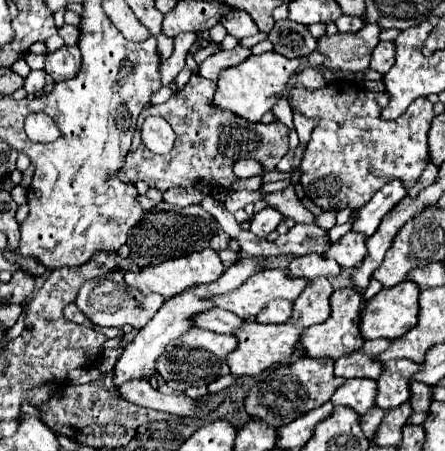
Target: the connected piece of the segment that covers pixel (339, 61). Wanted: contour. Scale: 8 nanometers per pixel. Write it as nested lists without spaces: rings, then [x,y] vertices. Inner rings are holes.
[[[367,23],[357,33],[337,33],[333,37],[321,37],[317,51],[327,55],[325,67],[341,69],[347,73],[347,79],[353,79],[357,71],[365,71],[371,61],[371,51],[379,43],[381,27],[375,23]]]

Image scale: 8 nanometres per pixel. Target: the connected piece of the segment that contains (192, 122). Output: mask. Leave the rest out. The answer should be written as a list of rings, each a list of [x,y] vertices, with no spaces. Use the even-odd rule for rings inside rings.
[[[191,75],[189,83],[181,91],[177,91],[167,103],[157,107],[145,107],[139,115],[137,133],[125,163],[127,167],[121,169],[119,179],[123,179],[125,183],[145,181],[149,187],[155,187],[159,191],[167,191],[171,187],[189,187],[197,181],[205,181],[211,187],[227,187],[237,181],[237,177],[233,175],[233,165],[245,157],[257,159],[259,163],[263,163],[265,171],[273,171],[281,157],[289,151],[289,129],[279,121],[269,125],[247,123],[247,119],[231,115],[231,111],[219,111],[219,107],[211,103],[213,95],[215,81],[209,81],[201,75]],[[149,115],[163,117],[177,133],[175,149],[171,149],[167,155],[153,155],[149,151],[143,151],[141,123]]]

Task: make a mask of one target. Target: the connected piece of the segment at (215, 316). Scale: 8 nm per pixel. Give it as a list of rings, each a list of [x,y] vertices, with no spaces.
[[[215,307],[213,311],[205,311],[205,313],[195,317],[195,325],[197,327],[211,329],[215,333],[227,333],[227,335],[233,335],[233,331],[243,327],[245,323],[247,321],[239,319],[239,315],[231,315],[229,311],[219,309],[219,307]]]

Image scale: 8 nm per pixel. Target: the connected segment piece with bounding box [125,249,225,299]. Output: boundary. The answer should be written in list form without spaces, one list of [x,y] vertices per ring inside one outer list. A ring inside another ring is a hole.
[[[203,249],[203,251],[191,253],[191,255],[187,255],[187,257],[179,257],[179,259],[165,261],[165,263],[161,263],[161,265],[145,267],[145,269],[141,269],[141,273],[137,273],[137,275],[131,273],[131,271],[127,271],[127,273],[125,273],[125,281],[127,281],[131,287],[135,287],[137,291],[145,293],[145,295],[149,295],[149,293],[161,293],[163,297],[169,299],[169,297],[173,297],[173,295],[177,295],[177,293],[181,293],[181,291],[185,291],[185,289],[197,285],[197,283],[213,283],[213,281],[217,281],[217,279],[223,275],[223,271],[225,271],[225,269],[223,269],[223,263],[221,263],[217,251],[213,251],[213,249]]]

